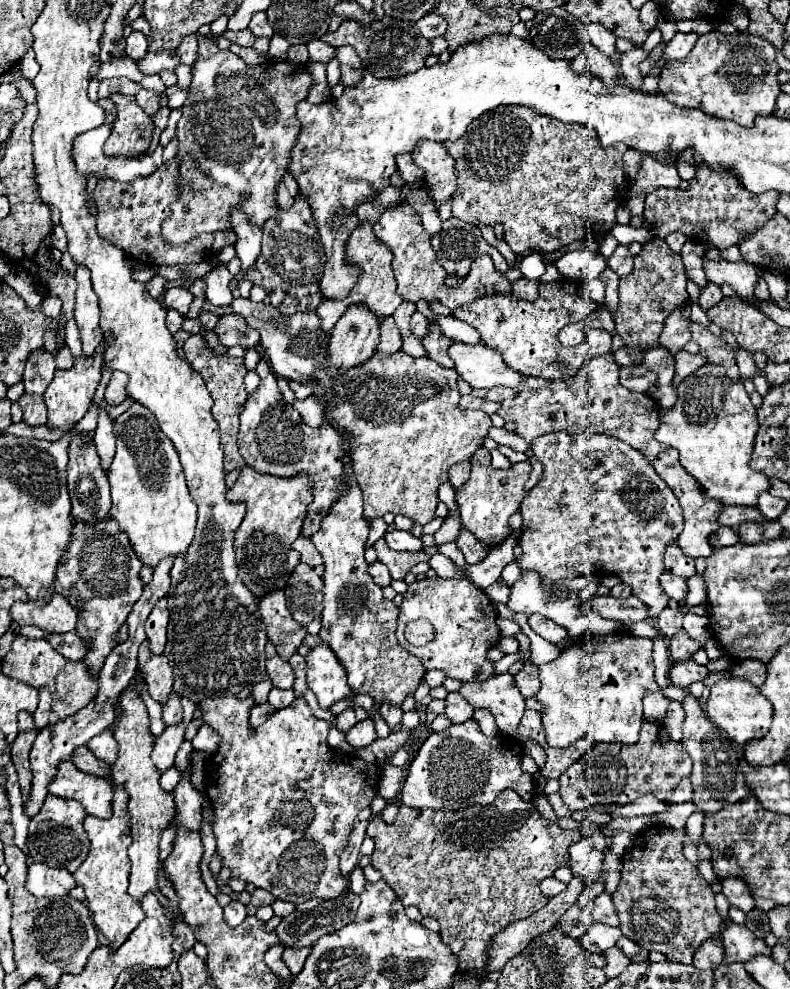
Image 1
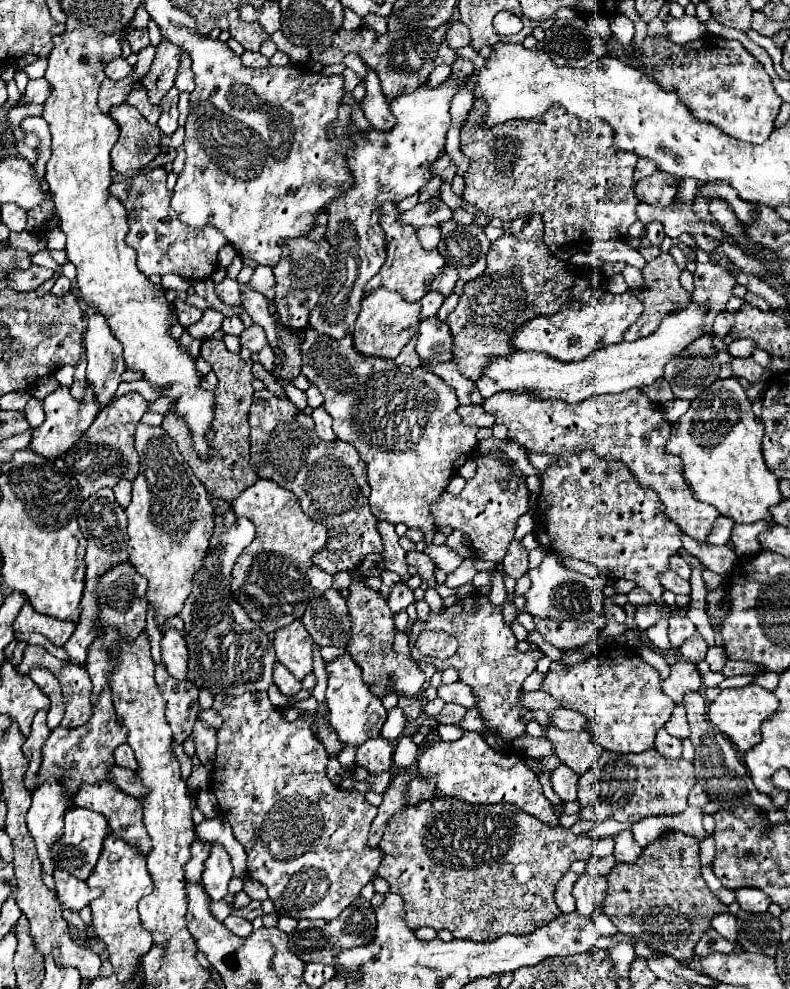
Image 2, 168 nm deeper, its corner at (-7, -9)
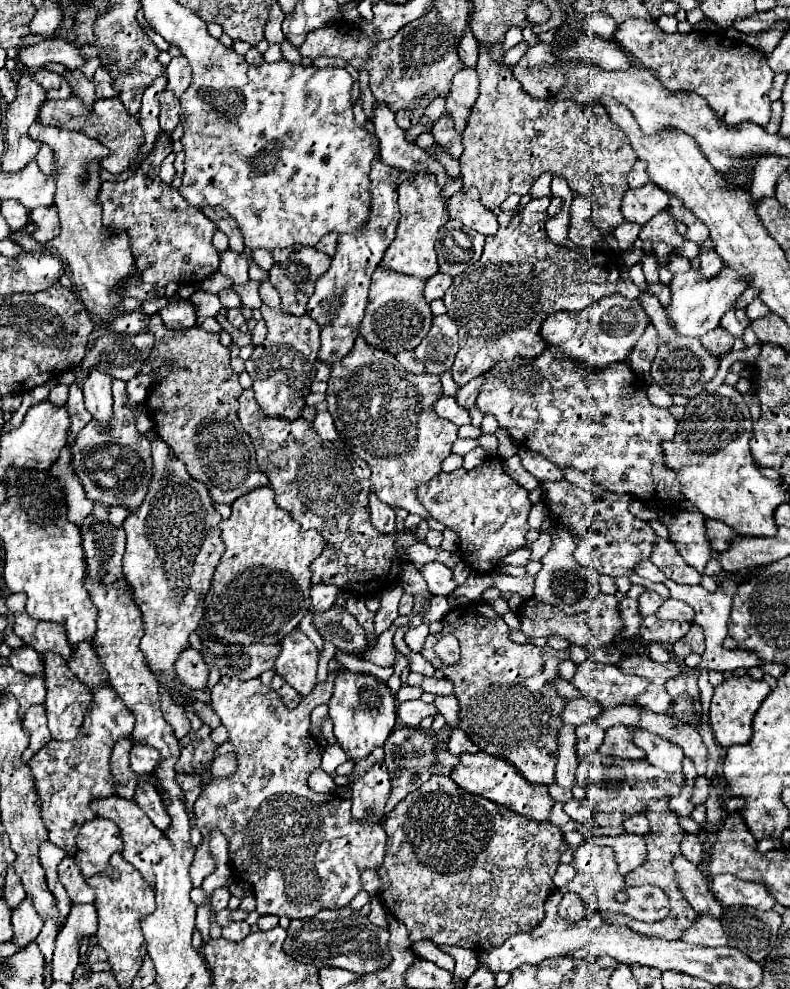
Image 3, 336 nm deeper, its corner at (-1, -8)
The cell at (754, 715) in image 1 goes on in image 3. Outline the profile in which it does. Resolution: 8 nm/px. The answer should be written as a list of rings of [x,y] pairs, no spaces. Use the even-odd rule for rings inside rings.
[[[749,674],[747,676],[731,676],[721,686],[715,688],[709,718],[711,718],[711,728],[713,728],[715,740],[723,748],[729,748],[733,744],[747,744],[751,740],[753,716],[769,692],[771,692],[771,688],[765,680],[755,680]]]

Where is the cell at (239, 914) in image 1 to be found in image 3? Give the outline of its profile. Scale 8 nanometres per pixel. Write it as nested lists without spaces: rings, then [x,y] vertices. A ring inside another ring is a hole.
[[[229,922],[223,928],[223,938],[225,940],[231,940],[231,942],[237,942],[237,940],[243,940],[249,932],[251,930],[249,930],[249,924],[247,922]]]

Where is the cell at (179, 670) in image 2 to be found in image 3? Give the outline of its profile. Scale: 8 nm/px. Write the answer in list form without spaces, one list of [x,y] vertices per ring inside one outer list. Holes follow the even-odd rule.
[[[189,648],[179,656],[179,662],[175,664],[175,670],[179,674],[179,680],[191,688],[191,690],[205,690],[209,680],[209,668],[203,660],[203,654]]]

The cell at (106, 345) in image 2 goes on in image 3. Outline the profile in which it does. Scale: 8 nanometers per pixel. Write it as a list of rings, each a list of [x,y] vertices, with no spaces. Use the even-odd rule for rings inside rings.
[[[91,370],[89,378],[83,384],[85,406],[91,416],[101,422],[109,424],[113,418],[113,396],[111,396],[111,376],[101,374],[99,370]]]

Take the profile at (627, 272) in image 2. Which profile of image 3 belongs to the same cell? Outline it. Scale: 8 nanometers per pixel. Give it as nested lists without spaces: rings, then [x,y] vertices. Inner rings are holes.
[[[647,292],[641,294],[639,302],[645,306],[647,310],[647,316],[651,318],[657,334],[659,334],[659,350],[657,350],[657,356],[653,360],[653,366],[651,366],[651,378],[665,390],[669,392],[671,396],[675,394],[681,394],[681,396],[687,396],[687,398],[693,398],[697,394],[703,392],[703,386],[715,376],[717,368],[719,368],[719,360],[713,358],[699,342],[699,338],[687,338],[687,336],[681,336],[677,332],[671,330],[669,322],[667,322],[667,312],[665,308],[659,304],[659,300]]]

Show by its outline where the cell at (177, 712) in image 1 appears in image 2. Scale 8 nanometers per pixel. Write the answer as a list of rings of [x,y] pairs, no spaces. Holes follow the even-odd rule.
[[[197,719],[193,725],[193,733],[189,735],[189,739],[195,743],[195,751],[197,757],[201,759],[203,765],[213,765],[213,755],[217,749],[217,737],[215,737],[215,729],[211,727],[203,727],[203,723]]]

